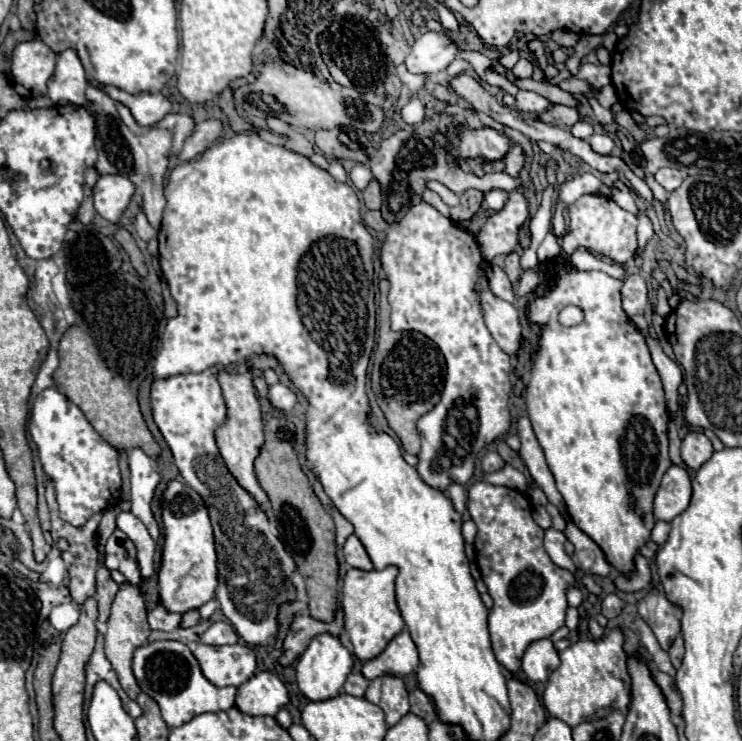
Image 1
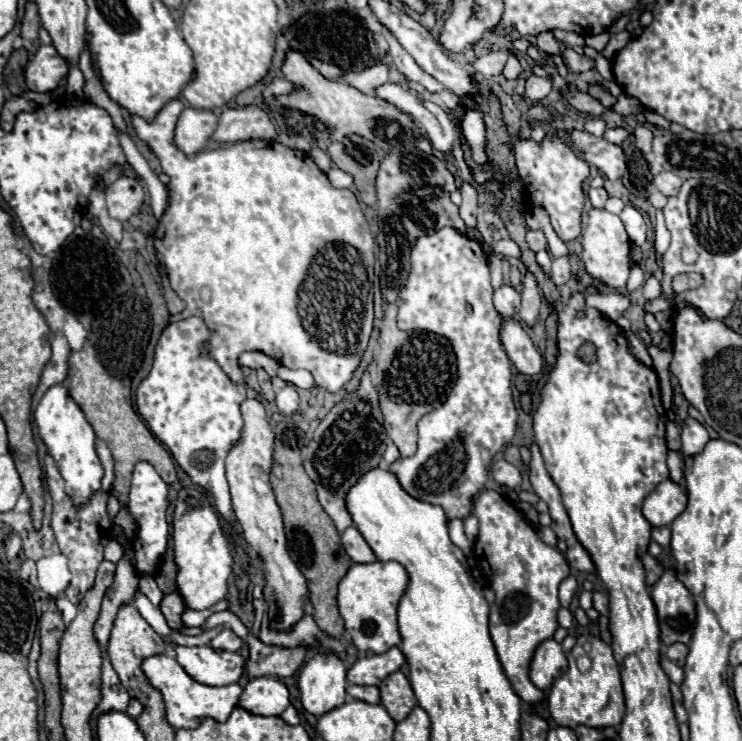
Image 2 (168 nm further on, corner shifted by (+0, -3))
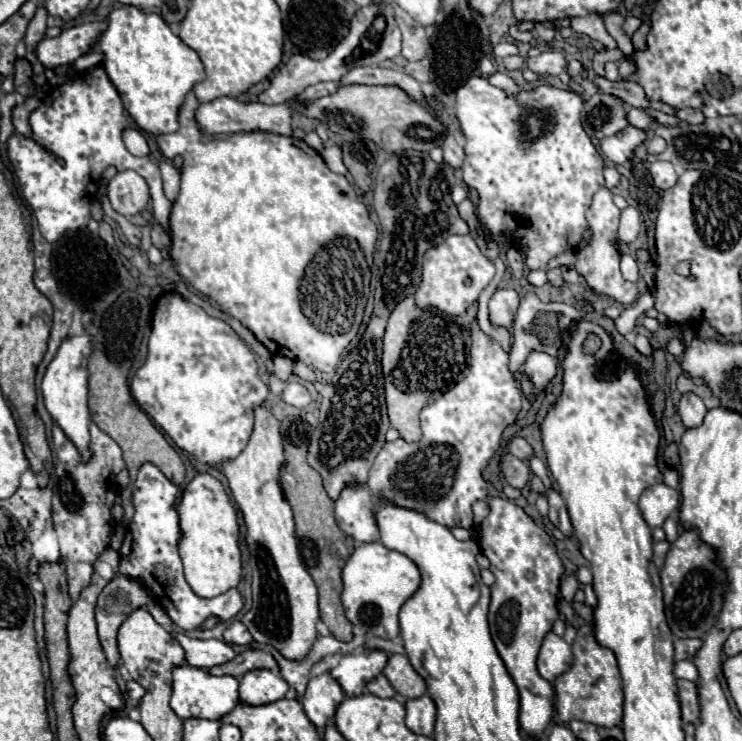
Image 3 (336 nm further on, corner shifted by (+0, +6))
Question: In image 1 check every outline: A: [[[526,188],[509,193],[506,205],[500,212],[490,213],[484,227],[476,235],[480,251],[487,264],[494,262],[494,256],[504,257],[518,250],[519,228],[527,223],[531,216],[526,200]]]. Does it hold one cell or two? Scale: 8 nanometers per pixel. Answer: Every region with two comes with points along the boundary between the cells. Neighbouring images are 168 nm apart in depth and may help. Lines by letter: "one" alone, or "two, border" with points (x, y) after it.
A: one

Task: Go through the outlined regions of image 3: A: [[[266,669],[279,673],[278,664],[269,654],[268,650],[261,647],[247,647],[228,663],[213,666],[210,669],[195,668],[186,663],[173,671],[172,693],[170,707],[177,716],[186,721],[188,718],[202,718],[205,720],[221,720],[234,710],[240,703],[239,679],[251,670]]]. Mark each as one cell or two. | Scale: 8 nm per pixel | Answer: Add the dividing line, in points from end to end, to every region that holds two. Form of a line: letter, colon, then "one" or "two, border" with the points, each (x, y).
A: two, border (207, 669), (208, 672), (214, 675), (229, 674), (238, 679)

